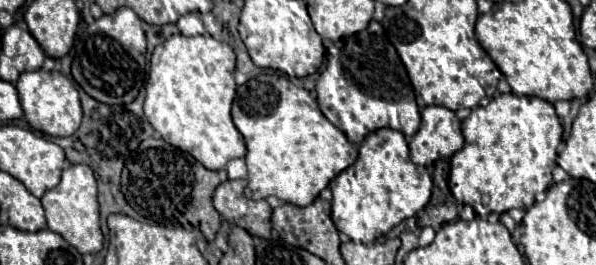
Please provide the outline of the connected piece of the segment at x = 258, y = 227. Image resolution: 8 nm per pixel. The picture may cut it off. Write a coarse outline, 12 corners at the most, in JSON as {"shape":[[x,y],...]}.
{"shape":[[227,180],[213,194],[215,210],[247,230],[269,238],[271,206],[247,200],[247,180]]}

